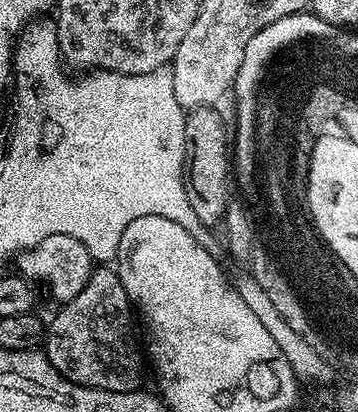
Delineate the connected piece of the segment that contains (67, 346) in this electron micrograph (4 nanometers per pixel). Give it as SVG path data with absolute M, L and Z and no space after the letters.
M111 266L96 267L83 283L83 289L64 304L67 305L49 320L45 328L47 361L66 380L86 388L113 392L142 389L145 356L139 353L133 305L118 271Z

